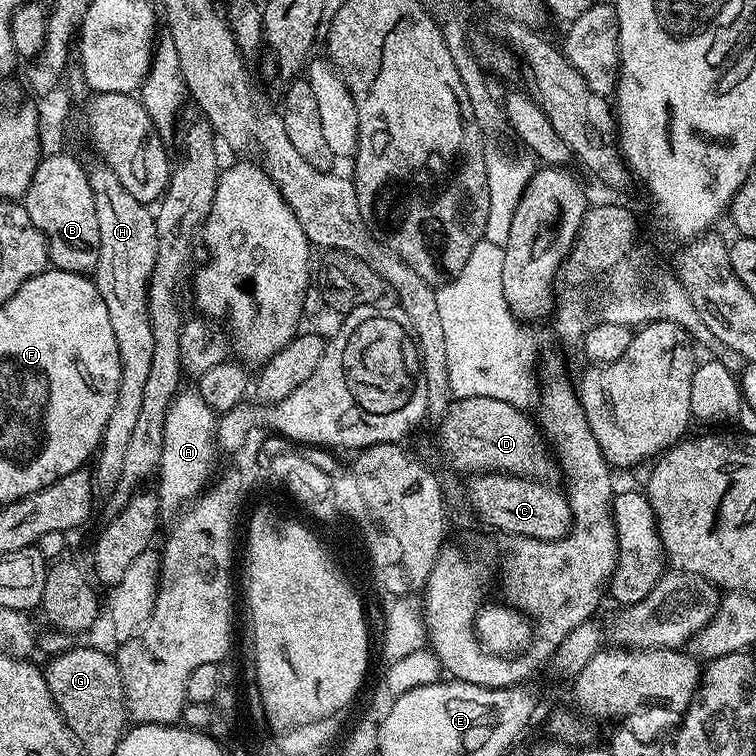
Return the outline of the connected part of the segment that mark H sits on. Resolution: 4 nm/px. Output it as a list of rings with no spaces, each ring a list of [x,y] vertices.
[[[103,162],[97,165],[97,168],[87,169],[90,190],[94,194],[94,210],[98,214],[98,262],[94,279],[102,302],[106,302],[106,314],[110,314],[110,326],[114,326],[114,338],[118,342],[120,389],[114,410],[110,410],[110,422],[106,422],[106,430],[94,456],[94,480],[99,487],[101,484],[105,490],[111,490],[119,482],[122,466],[126,462],[126,446],[130,446],[130,434],[134,434],[134,425],[138,423],[138,410],[142,410],[142,390],[146,390],[150,358],[154,358],[154,334],[148,317],[148,280],[152,277],[156,261],[156,218],[149,205],[138,202],[138,198],[134,198],[134,194],[130,194],[130,190],[118,182],[118,174],[114,174],[112,168]]]

